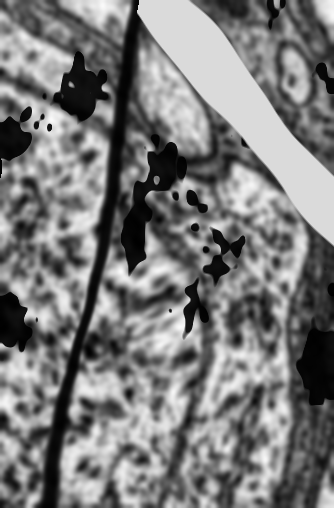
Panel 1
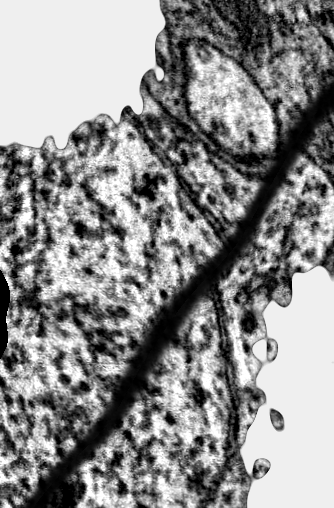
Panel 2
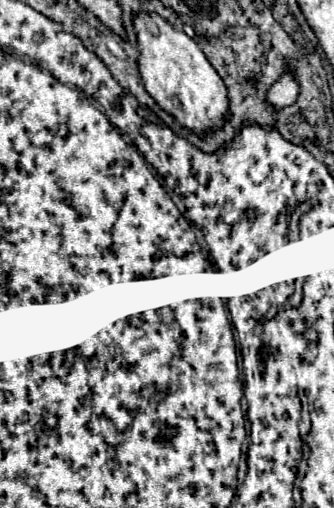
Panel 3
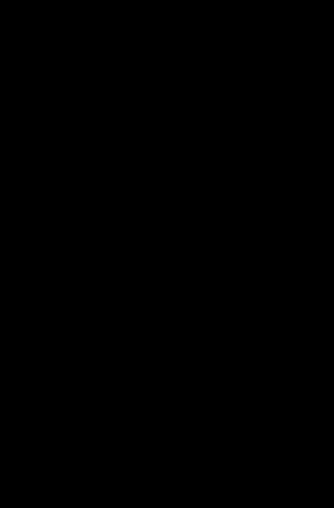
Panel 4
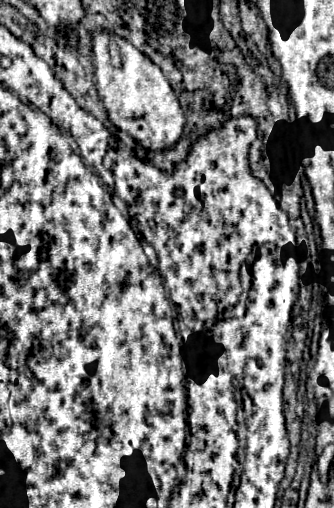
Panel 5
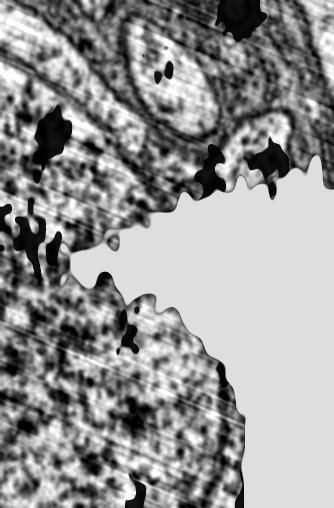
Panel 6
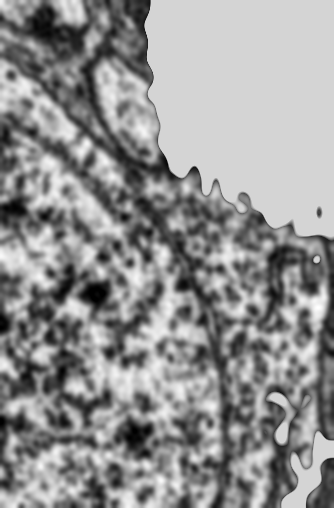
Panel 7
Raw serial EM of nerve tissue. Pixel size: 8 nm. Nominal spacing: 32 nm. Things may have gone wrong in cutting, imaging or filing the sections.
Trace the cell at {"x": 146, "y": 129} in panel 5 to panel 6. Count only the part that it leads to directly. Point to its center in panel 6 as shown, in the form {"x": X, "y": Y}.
{"x": 172, "y": 87}

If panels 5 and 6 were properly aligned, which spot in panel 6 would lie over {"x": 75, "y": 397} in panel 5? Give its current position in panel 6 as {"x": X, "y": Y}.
{"x": 111, "y": 389}

